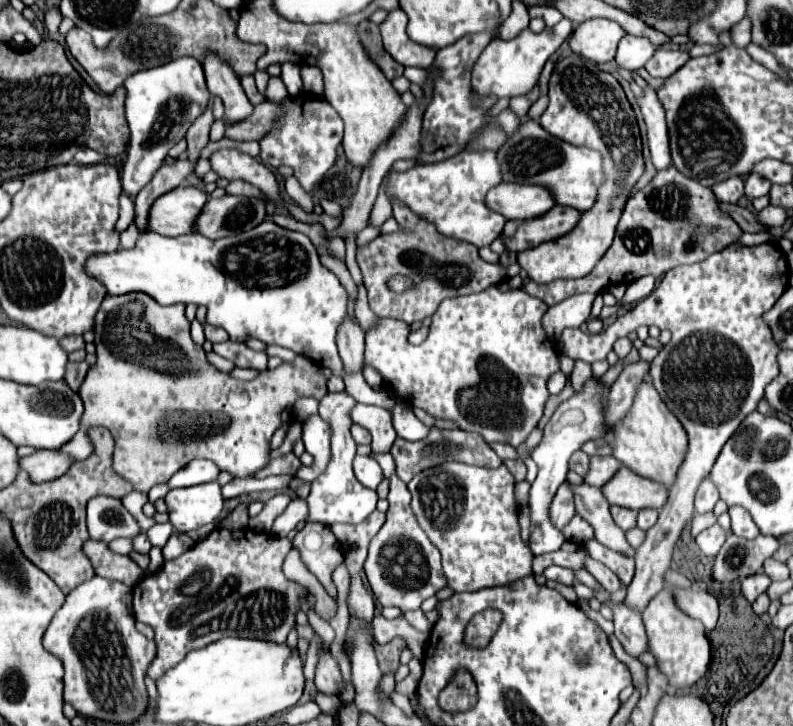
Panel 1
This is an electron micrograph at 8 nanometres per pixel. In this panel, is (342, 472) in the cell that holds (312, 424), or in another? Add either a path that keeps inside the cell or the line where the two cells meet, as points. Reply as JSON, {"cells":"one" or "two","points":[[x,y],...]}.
{"cells":"two","points":[[311,483],[324,472],[331,458],[332,429],[330,424],[319,414]]}

